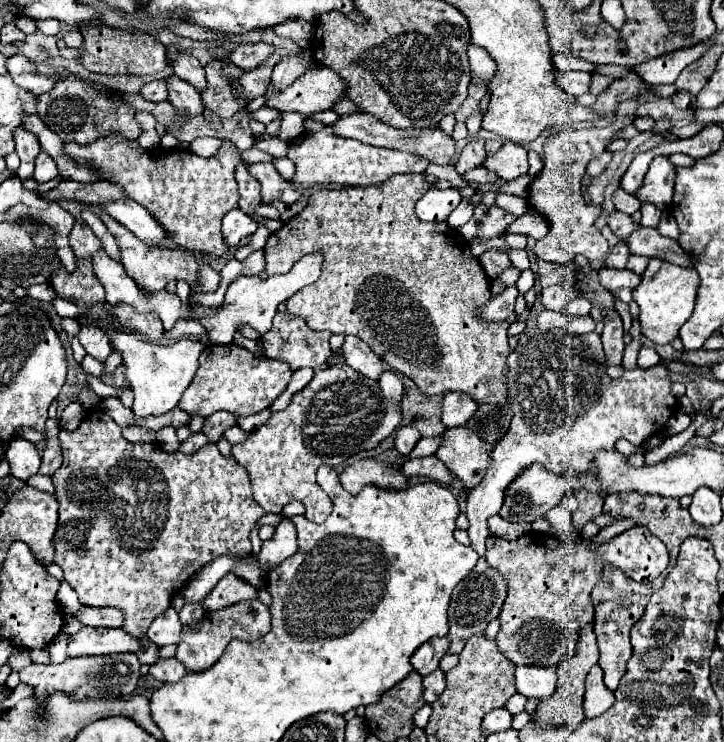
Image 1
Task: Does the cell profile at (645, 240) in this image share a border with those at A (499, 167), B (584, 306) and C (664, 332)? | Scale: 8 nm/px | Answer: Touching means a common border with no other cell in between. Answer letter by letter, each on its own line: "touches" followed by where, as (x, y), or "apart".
A: apart
B: apart
C: touches (669, 262)

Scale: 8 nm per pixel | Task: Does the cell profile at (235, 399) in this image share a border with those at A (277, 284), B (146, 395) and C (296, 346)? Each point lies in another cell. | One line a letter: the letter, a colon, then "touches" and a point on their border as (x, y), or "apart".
A: touches (221, 344)
B: touches (192, 379)
C: touches (282, 360)

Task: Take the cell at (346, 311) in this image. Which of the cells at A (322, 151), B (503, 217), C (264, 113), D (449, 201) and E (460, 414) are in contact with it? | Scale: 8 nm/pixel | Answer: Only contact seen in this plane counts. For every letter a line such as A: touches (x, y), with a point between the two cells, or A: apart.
A: touches (382, 183)
B: touches (463, 236)
C: apart
D: touches (417, 215)
E: touches (465, 393)

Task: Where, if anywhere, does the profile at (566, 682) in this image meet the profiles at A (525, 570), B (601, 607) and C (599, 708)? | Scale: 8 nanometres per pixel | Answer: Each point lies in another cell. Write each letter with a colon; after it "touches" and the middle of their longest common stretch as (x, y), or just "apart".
A: touches (576, 645)
B: touches (596, 643)
C: touches (584, 690)

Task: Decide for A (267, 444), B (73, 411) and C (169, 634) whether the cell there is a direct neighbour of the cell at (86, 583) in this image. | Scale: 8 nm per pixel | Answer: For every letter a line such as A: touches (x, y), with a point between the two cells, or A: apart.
A: touches (250, 484)
B: touches (77, 426)
C: touches (154, 619)

